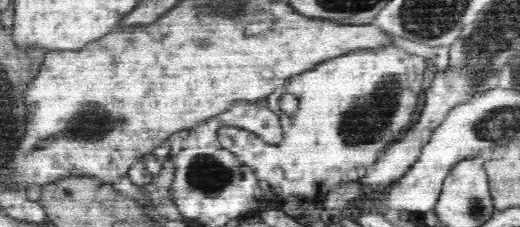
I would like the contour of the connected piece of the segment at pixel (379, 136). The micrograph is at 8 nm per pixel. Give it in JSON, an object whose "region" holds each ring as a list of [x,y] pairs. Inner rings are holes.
{"region":[[[398,47],[383,48],[383,52],[349,52],[339,58],[317,64],[316,68],[291,76],[277,88],[267,100],[267,107],[279,114],[283,128],[283,138],[278,143],[265,143],[252,132],[236,127],[222,127],[217,134],[223,148],[233,152],[238,159],[251,168],[262,187],[271,190],[271,209],[283,208],[291,200],[307,200],[310,206],[319,206],[327,201],[329,192],[339,184],[357,181],[366,174],[366,168],[375,164],[381,153],[393,142],[398,141],[409,129],[413,114],[419,104],[419,94],[423,86],[423,74],[428,60],[409,54]],[[283,94],[295,94],[301,100],[297,114],[289,116],[279,111],[279,98]]]}

